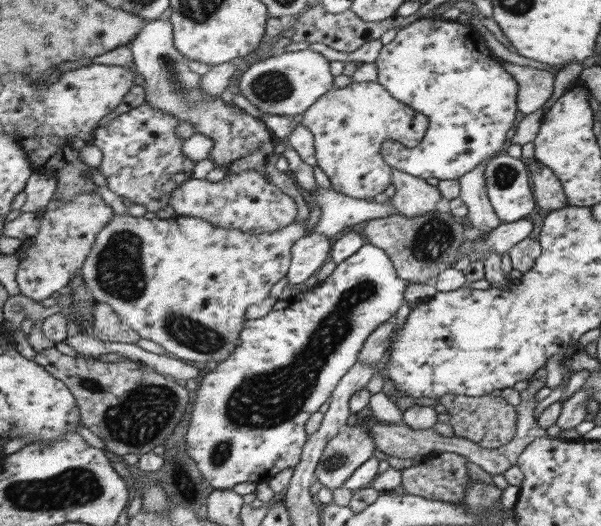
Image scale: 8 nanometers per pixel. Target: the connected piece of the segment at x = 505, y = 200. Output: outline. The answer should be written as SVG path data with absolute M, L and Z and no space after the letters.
M496 155L486 165L486 198L496 218L511 223L532 212L534 200L530 194L526 168L520 158Z

